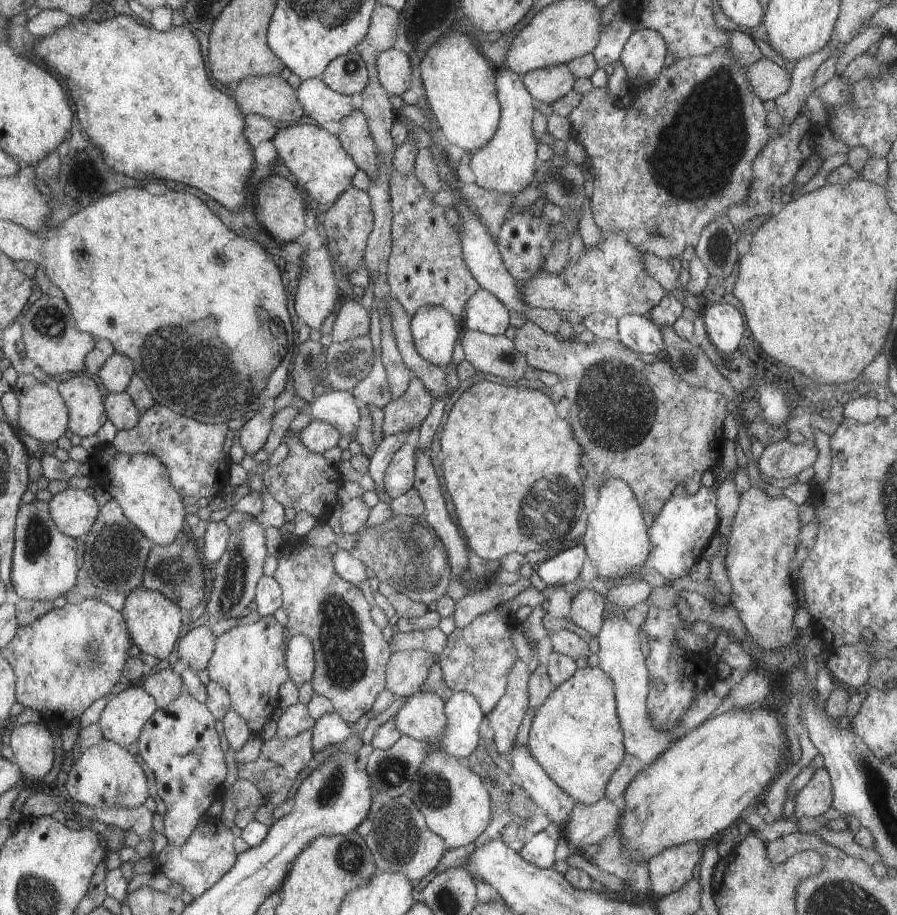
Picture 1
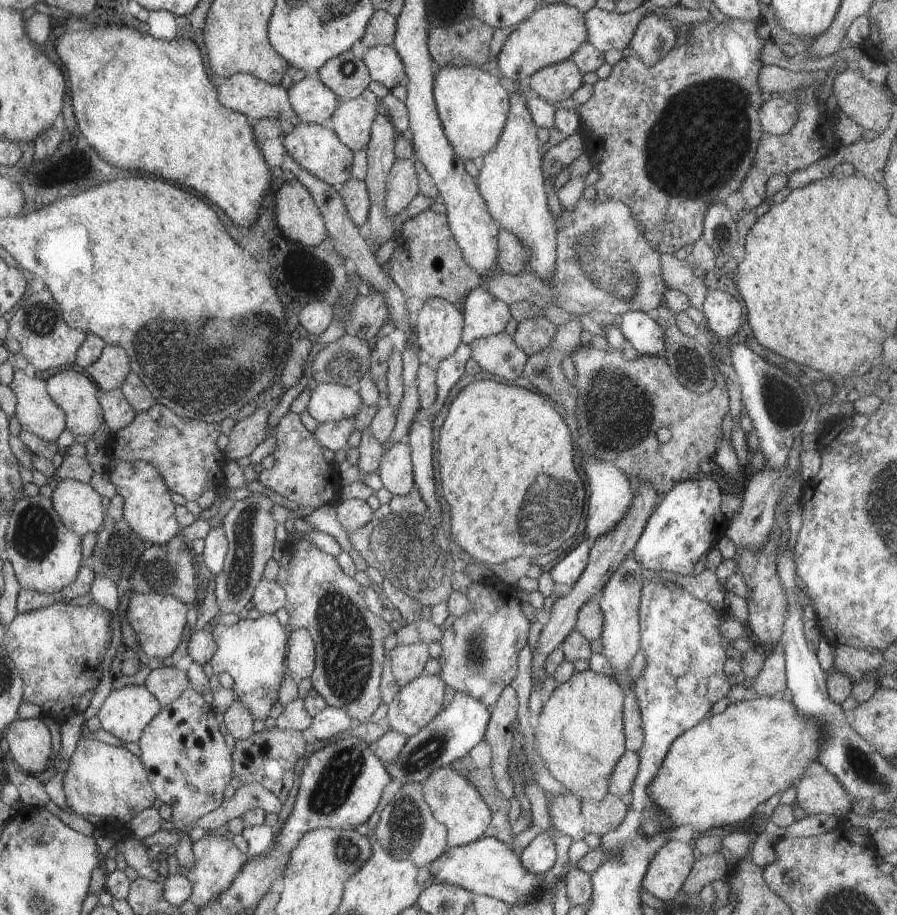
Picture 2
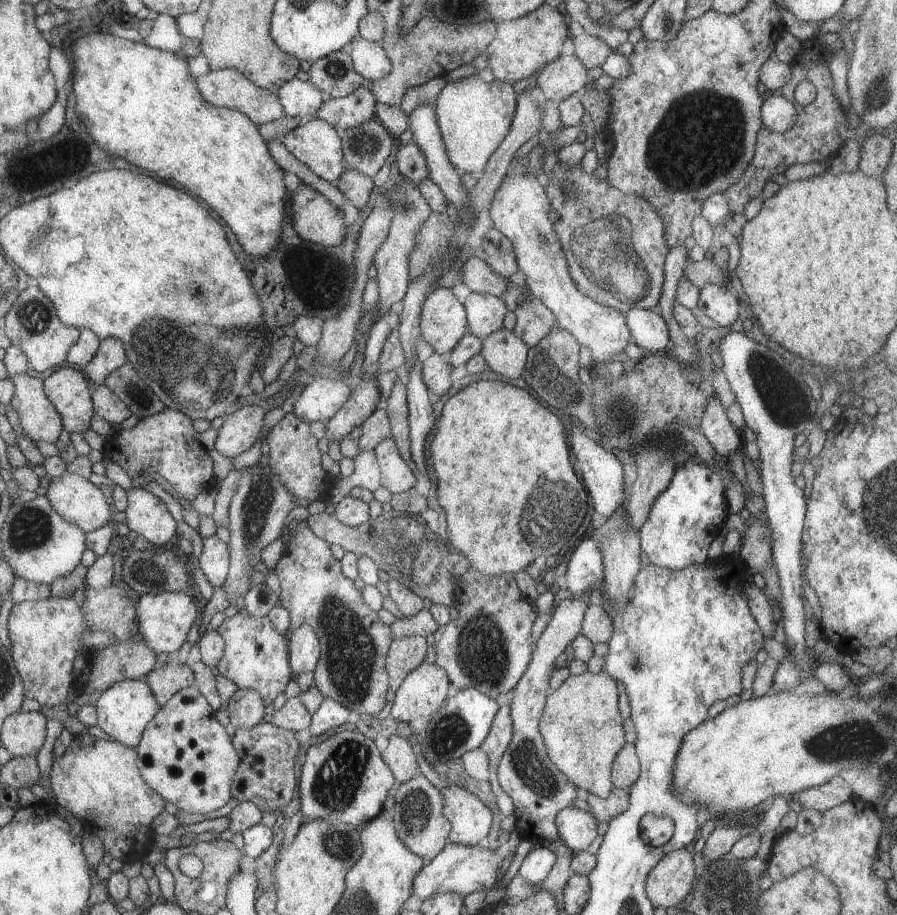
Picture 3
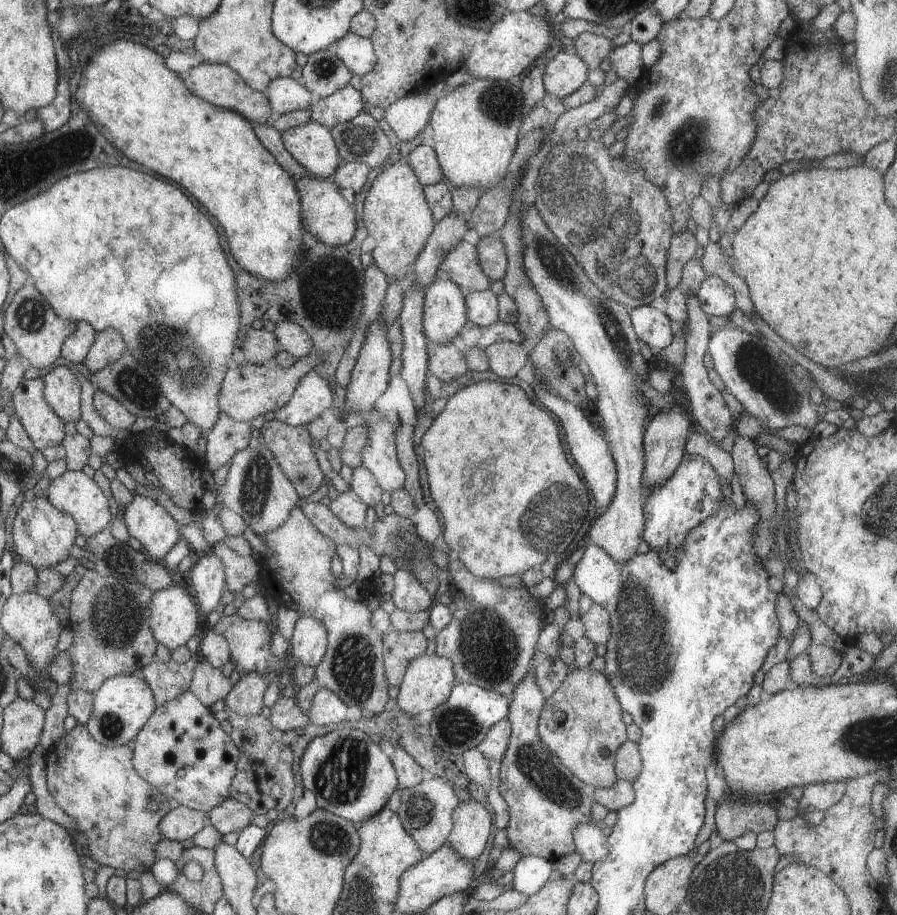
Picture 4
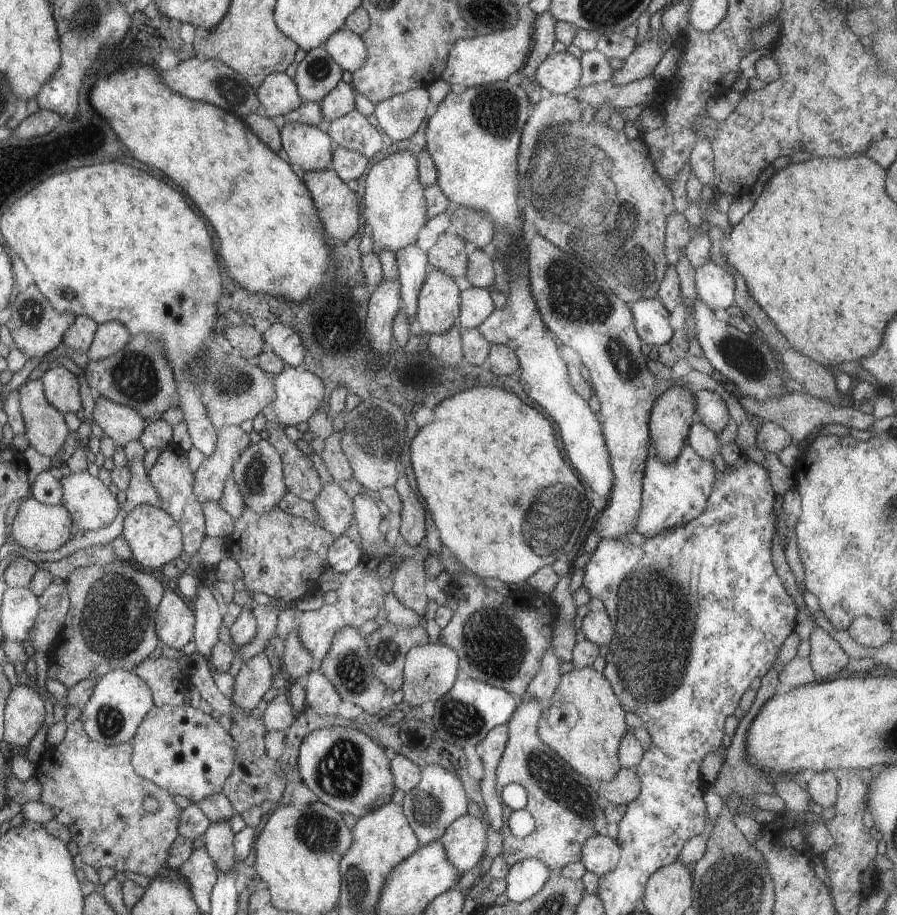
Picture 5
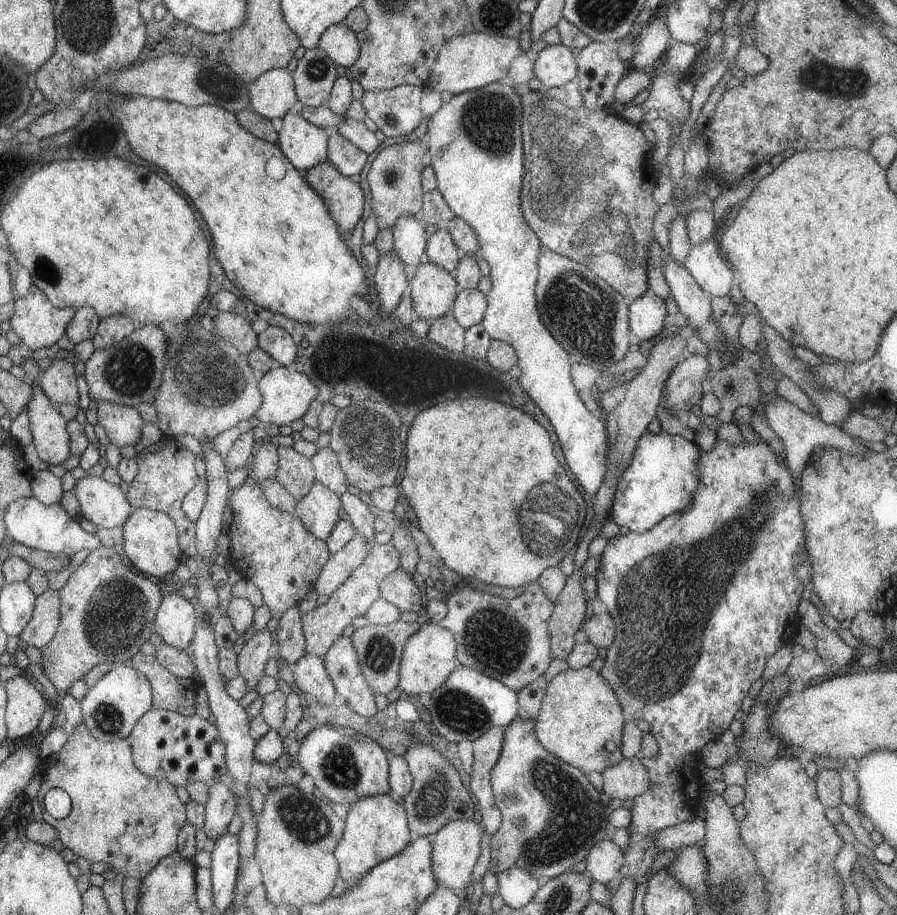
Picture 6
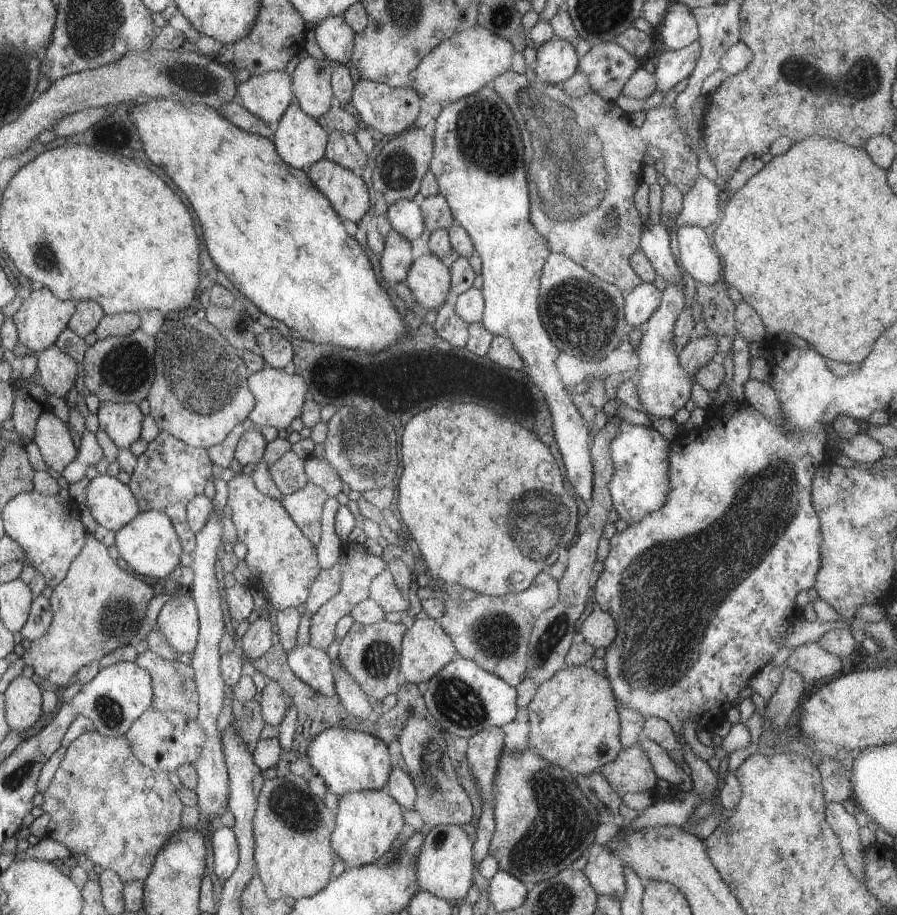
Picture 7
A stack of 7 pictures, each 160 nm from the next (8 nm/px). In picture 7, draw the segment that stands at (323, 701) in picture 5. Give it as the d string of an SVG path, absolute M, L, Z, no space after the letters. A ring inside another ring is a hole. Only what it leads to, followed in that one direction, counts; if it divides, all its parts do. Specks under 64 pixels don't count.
M298 645L287 656L288 667L304 684L318 694L331 698L336 693L333 666L330 656L323 649L311 645Z

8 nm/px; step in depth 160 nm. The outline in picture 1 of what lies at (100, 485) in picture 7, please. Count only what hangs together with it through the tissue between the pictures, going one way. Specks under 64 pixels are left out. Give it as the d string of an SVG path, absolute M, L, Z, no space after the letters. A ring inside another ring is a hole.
M72 487L55 494L48 506L50 507L51 518L55 521L55 525L59 527L59 530L65 535L78 540L83 540L91 532L92 525L97 521L96 516L101 511L91 491L86 494L84 490L73 489Z

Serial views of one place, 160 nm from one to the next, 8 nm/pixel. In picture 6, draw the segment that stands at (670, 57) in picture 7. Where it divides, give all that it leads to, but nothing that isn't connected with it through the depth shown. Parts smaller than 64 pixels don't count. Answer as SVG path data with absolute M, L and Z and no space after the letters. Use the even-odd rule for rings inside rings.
M653 74L652 76L652 89L648 98L641 104L642 110L644 112L652 108L660 112L664 110L680 123L689 124L691 104L682 98L678 90L678 84L681 80L685 80L685 77L673 74Z

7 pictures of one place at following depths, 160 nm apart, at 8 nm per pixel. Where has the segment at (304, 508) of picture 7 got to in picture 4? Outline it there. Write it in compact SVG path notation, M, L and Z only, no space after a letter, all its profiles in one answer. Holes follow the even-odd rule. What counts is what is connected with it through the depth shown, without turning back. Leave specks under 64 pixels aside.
M352 490L338 494L335 500L325 501L330 511L350 528L361 529L365 527L365 518L368 507Z

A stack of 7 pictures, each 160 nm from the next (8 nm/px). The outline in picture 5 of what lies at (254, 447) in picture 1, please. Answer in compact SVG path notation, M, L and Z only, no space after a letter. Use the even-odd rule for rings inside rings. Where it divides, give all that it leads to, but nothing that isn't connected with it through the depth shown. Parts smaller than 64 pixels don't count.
M226 425L218 430L215 452L200 464L195 472L193 490L199 501L219 501L226 479L232 474L235 460L251 445L249 433L240 425Z

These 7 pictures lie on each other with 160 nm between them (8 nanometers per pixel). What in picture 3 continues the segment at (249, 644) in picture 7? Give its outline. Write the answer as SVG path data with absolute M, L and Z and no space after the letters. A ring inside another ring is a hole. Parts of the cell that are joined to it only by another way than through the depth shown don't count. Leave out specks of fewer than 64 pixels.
M239 689L228 700L230 723L236 729L254 728L263 721L265 710L264 700L256 690Z

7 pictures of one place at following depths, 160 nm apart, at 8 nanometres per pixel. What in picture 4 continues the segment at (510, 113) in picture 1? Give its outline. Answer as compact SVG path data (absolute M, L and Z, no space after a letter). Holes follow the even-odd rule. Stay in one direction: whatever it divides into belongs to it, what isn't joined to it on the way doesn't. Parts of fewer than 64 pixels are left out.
M526 206L522 212L522 244L524 244L524 269L540 296L544 310L548 316L549 324L554 329L564 332L578 353L581 360L586 362L590 369L590 379L597 387L596 412L602 418L600 430L609 446L610 454L616 464L616 491L614 498L604 514L596 518L592 528L588 532L588 543L600 546L604 552L614 558L616 562L627 562L636 555L640 543L643 541L642 534L645 530L644 518L644 444L643 436L648 422L649 401L648 398L638 391L639 383L648 382L650 370L648 362L640 353L642 342L638 339L631 324L630 310L612 298L606 298L604 292L588 278L588 274L574 259L574 256L564 248L555 238L542 216L534 206Z

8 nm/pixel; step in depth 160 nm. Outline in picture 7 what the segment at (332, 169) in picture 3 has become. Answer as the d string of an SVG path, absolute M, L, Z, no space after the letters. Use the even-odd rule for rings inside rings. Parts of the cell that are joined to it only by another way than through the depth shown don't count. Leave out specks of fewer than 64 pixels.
M292 102L278 121L272 141L280 158L296 169L310 168L325 158L326 128L306 114L298 102Z

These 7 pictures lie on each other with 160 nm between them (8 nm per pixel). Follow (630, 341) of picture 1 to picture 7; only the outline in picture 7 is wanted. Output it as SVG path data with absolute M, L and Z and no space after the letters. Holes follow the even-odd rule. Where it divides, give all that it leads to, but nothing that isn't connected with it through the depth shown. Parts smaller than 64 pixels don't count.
M642 282L624 298L624 316L629 329L643 327L660 306L662 294L654 284Z

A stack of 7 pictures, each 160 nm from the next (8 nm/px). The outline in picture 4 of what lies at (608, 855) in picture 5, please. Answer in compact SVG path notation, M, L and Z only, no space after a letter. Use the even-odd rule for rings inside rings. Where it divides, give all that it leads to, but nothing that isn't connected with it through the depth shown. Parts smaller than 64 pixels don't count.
M580 824L574 828L574 843L576 846L577 854L582 857L582 861L594 864L604 860L604 856L608 854L608 840L602 833L602 827L596 824Z

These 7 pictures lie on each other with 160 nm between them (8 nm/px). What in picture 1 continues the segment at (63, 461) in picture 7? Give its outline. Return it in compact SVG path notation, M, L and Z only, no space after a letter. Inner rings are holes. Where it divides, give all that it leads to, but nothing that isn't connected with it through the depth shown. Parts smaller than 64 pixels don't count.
M27 371L17 378L13 388L19 400L17 426L23 433L40 440L41 443L56 443L60 436L66 435L66 422L70 422L70 410L63 395L58 394L58 389L52 384L38 381L34 375Z

